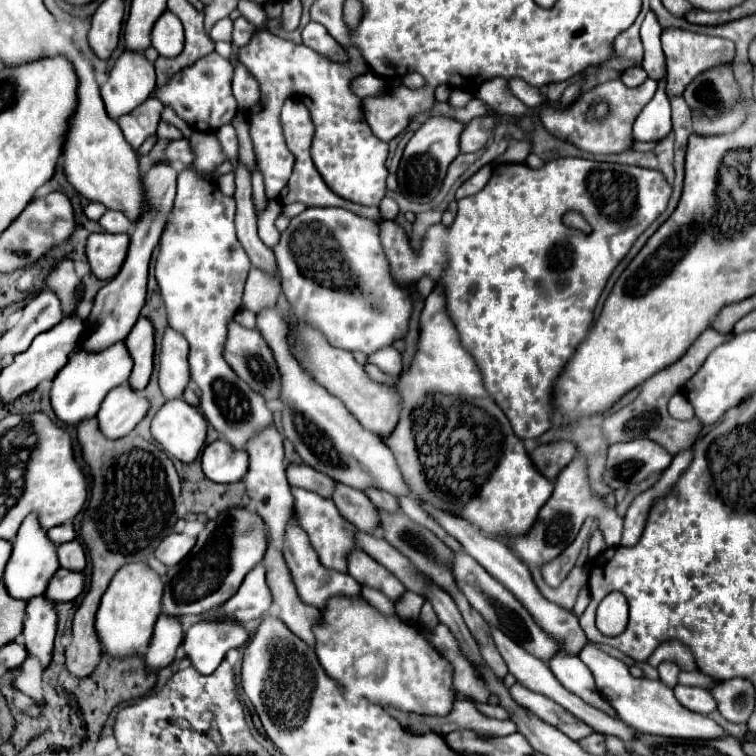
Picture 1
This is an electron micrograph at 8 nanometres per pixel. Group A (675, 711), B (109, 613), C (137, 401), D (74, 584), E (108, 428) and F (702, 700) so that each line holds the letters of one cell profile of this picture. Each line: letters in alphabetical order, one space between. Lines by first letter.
A
B
C E
D
F

